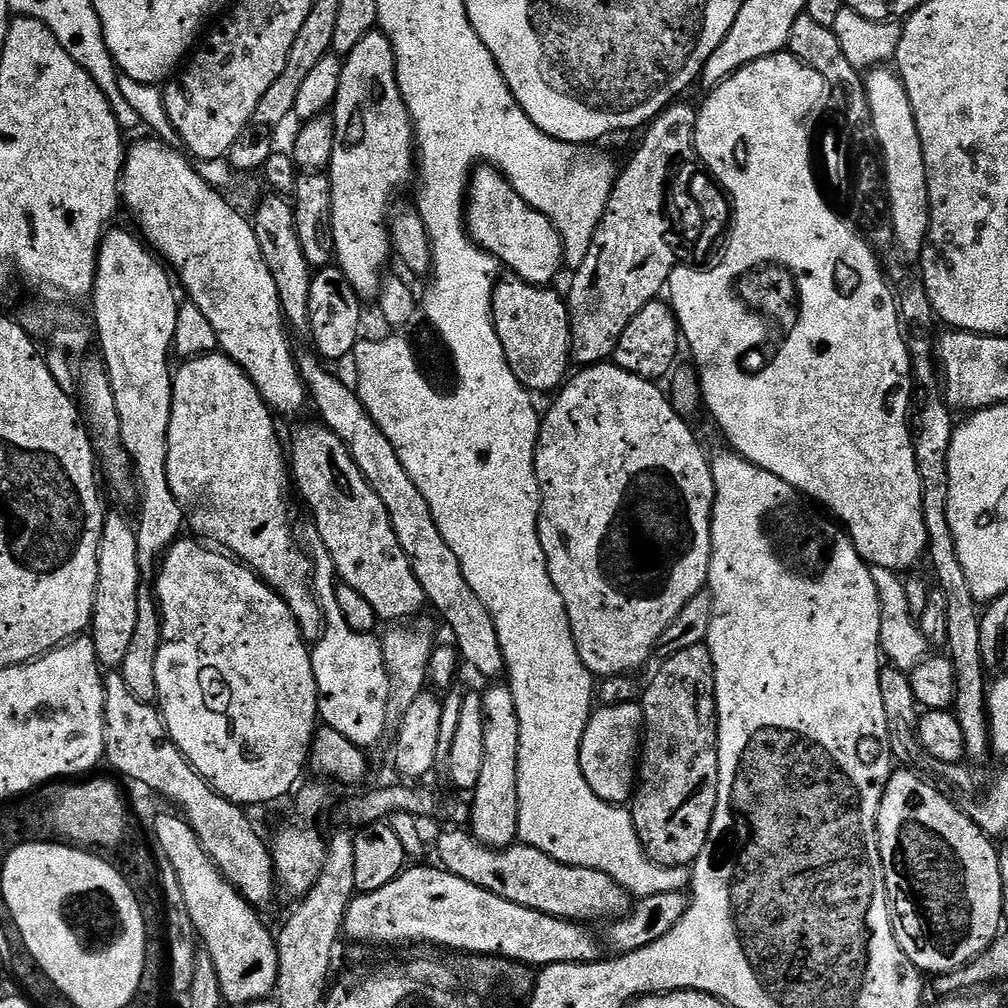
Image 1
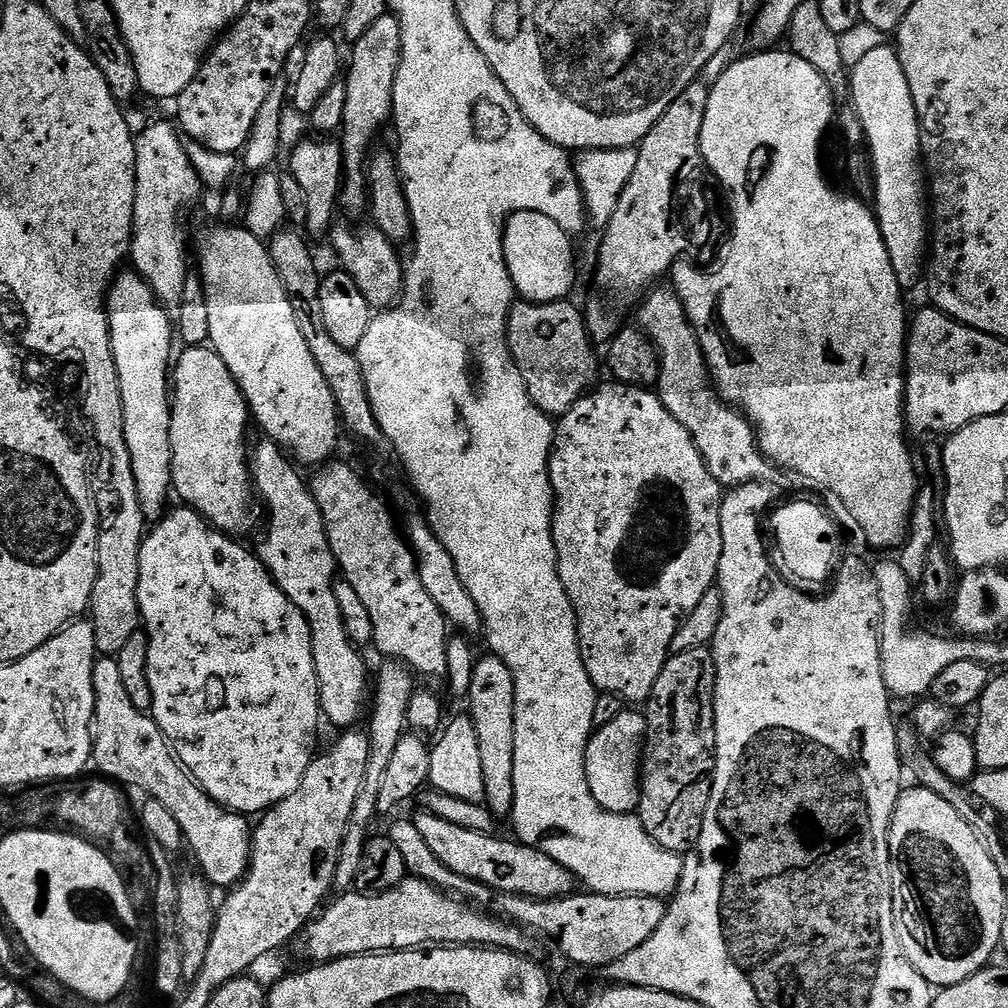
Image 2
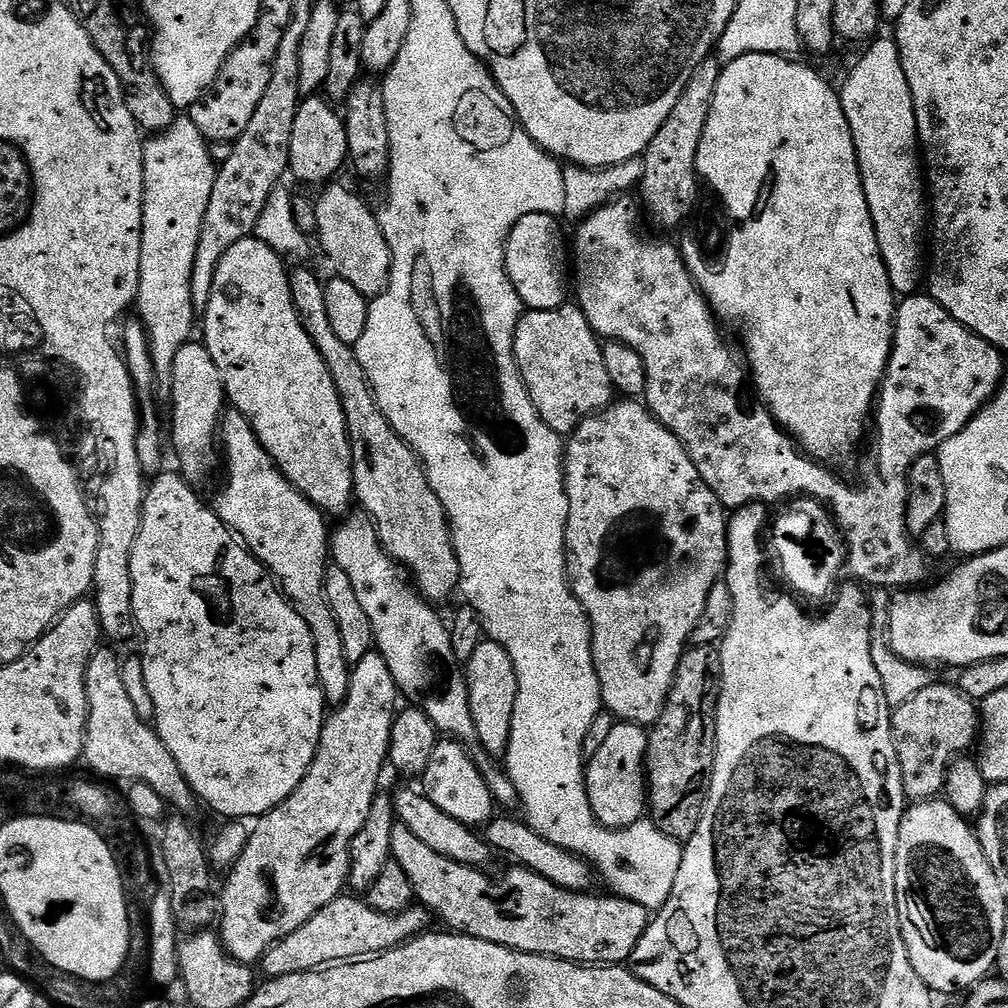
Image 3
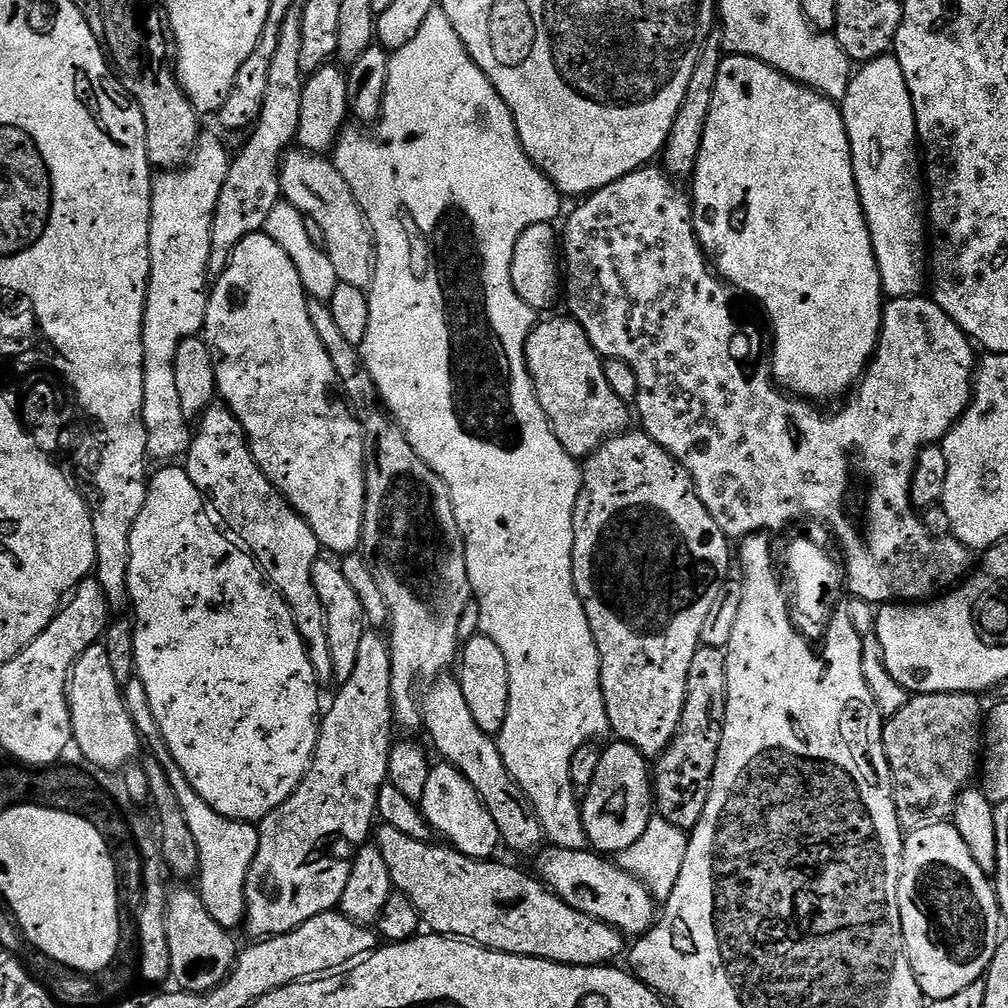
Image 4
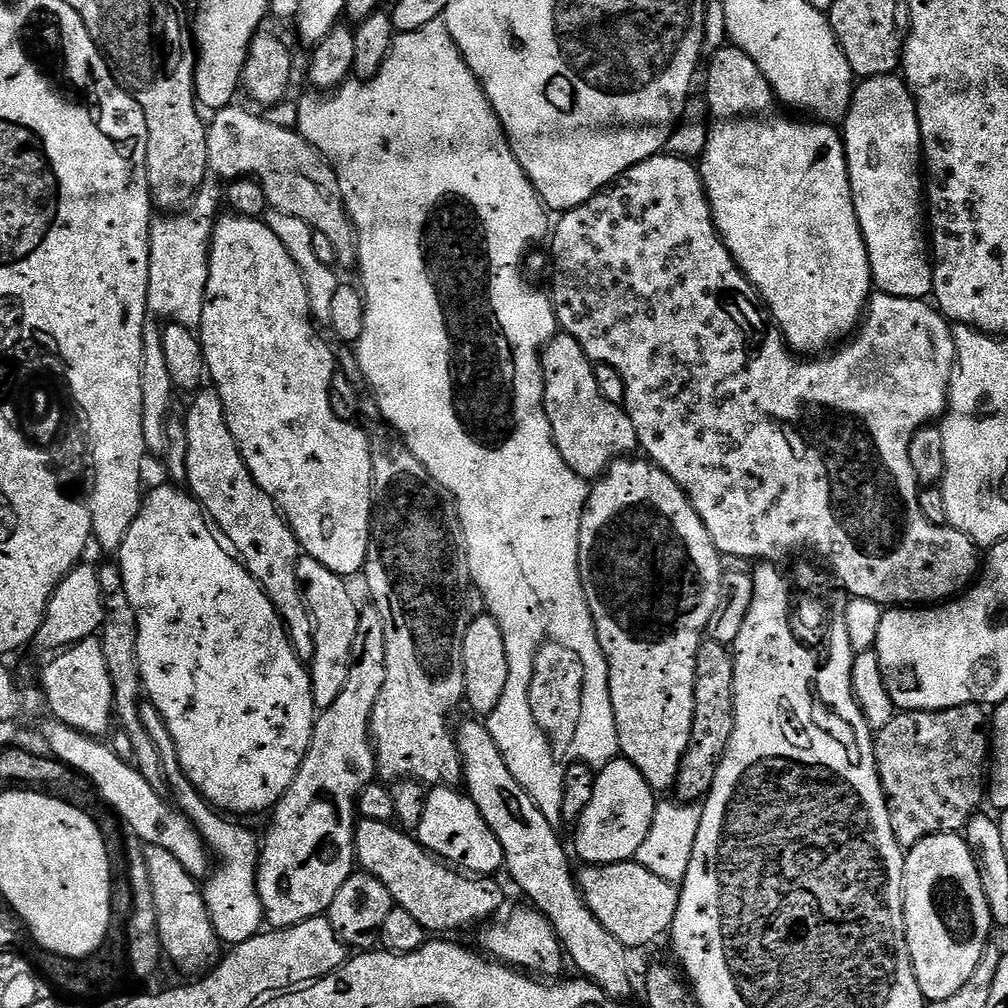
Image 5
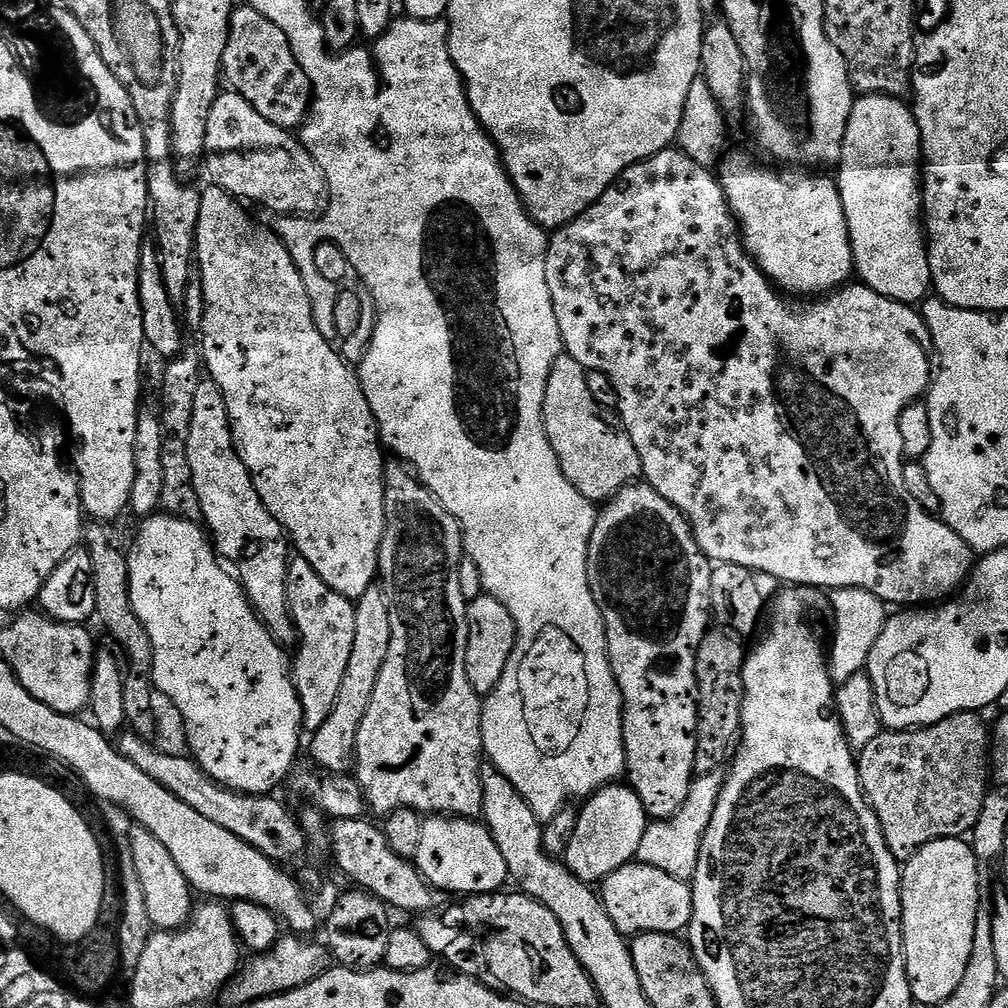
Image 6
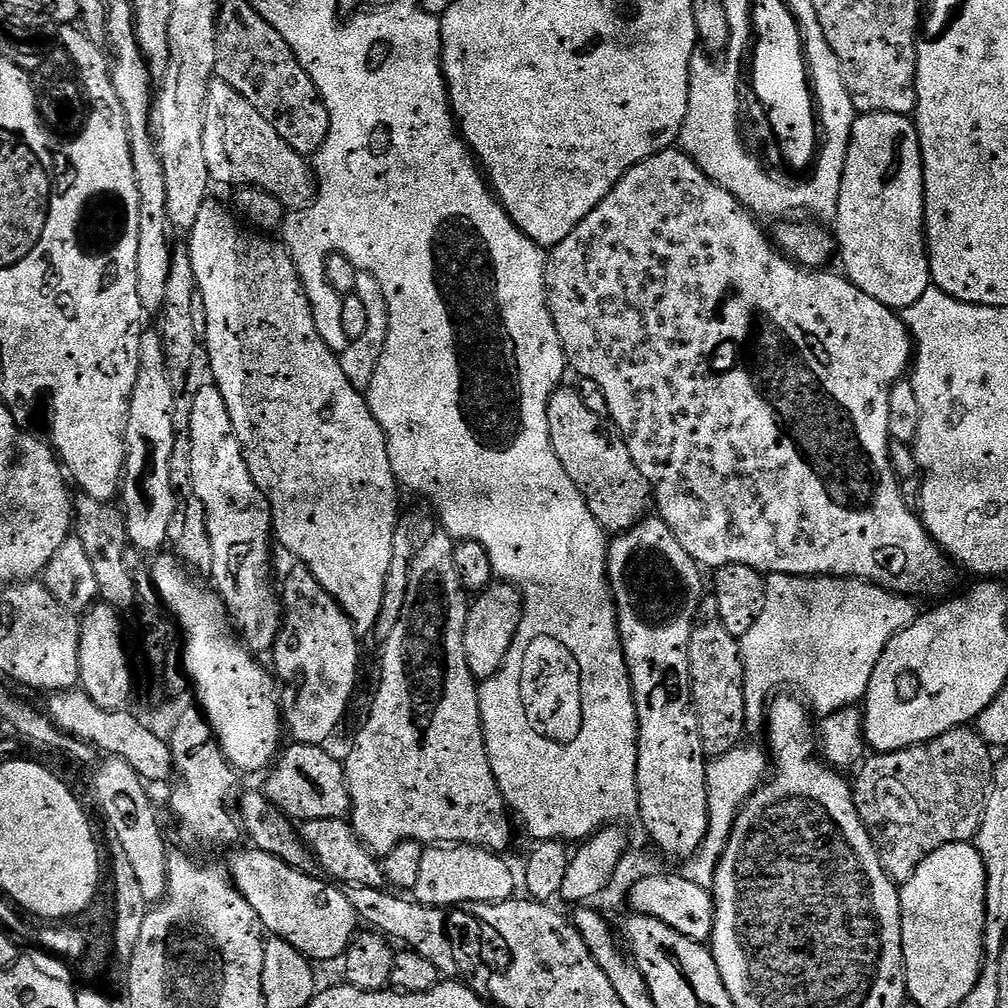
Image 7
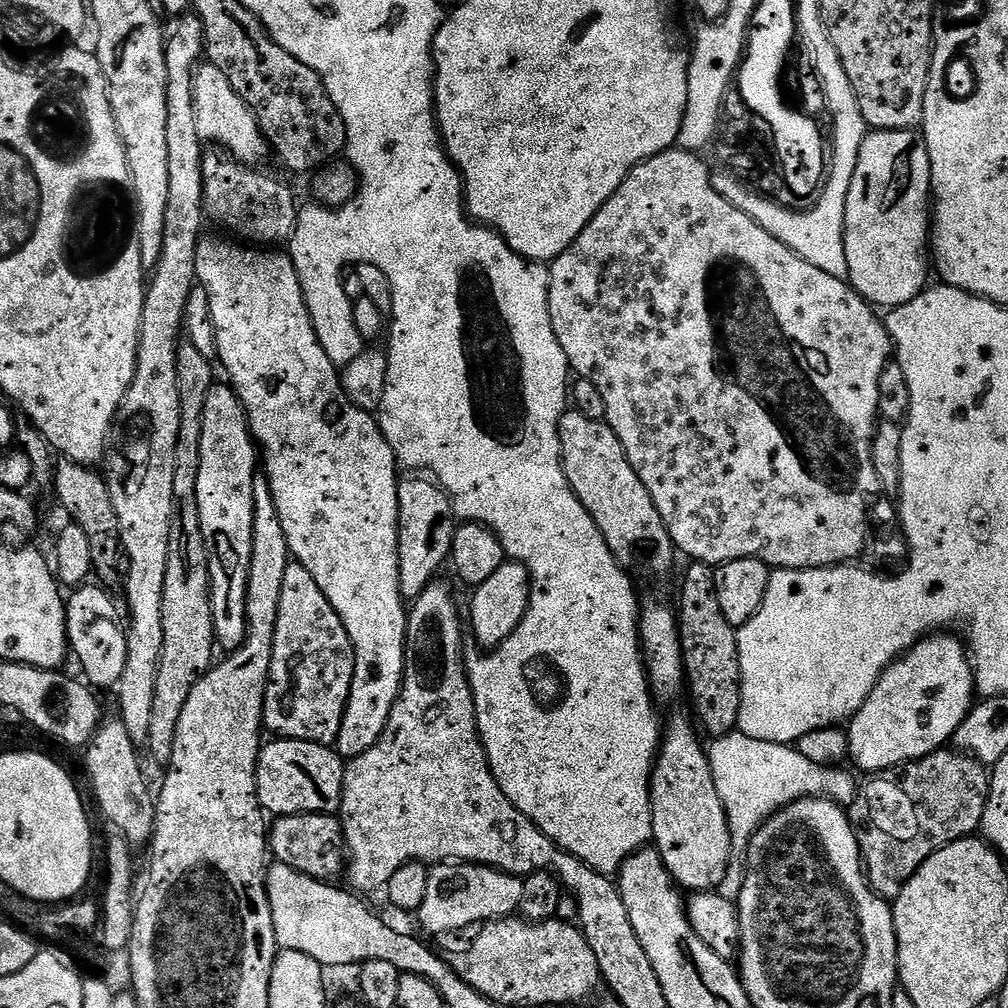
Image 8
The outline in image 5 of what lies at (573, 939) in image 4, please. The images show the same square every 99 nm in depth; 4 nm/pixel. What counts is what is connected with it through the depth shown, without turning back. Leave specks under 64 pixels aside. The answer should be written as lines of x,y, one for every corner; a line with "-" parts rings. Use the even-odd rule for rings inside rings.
361,819
357,823
355,863
378,878
390,890
393,905
406,910
428,934
452,934
448,932
455,928
479,925
500,904
495,879
477,878
449,866
423,848
415,835
389,822

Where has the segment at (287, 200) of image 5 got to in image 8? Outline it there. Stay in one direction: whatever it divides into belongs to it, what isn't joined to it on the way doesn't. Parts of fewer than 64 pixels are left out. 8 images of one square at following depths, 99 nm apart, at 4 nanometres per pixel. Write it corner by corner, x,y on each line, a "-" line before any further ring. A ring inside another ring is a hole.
207,62
201,63
196,69
194,119
198,122
198,134
201,140
212,146
219,146
233,160
238,160
241,164
260,166
263,165
260,163
270,156
270,145
250,106
236,93
234,86
230,86
226,74
222,74
218,66

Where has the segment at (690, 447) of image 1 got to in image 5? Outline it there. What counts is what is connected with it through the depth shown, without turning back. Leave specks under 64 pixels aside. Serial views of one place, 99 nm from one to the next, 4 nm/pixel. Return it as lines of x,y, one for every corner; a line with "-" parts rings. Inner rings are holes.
636,459
615,460
605,470
603,476
591,485
588,501
580,519
580,577
586,594
586,602
590,606
590,614
594,618
596,637
608,663
610,702
614,706
614,722
618,730
620,756
629,760
634,766
638,766
639,773
642,774
642,778
646,778
646,782
652,787
653,792
663,794
667,788
668,791
675,789
680,763
686,754
686,746
690,746
690,734
694,726
694,710
696,709
696,659
700,645
706,639
710,618
718,606
718,594
726,568
725,565
720,565
722,557
710,538
710,530
706,530
698,510
694,510
694,506
682,490
682,486
678,486
678,482
674,482
674,478
670,478
670,474
666,474
651,460
-
615,524
620,524
616,528
616,532
620,536
611,536
608,533
608,528
614,527

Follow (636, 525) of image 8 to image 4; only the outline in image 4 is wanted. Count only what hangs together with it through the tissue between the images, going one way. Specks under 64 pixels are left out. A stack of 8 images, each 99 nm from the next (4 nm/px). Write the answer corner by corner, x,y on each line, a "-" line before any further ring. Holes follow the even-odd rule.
561,314
553,320
541,319
532,329
526,342
524,357
528,363
528,373
532,384
536,387
536,397
558,438
562,442
562,450
577,458
587,458
600,448
610,437
629,431
629,405
614,390
610,390
610,382
606,382
604,360
594,350
590,338
586,338
586,330
578,326
578,322

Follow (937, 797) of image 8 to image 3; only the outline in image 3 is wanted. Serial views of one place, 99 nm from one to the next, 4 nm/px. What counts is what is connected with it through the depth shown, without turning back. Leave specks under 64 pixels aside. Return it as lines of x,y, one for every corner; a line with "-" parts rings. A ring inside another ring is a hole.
933,682
910,702
892,713
892,741
902,766
904,794
909,801
935,800
944,791
948,767
961,759
968,747
975,745
981,731
977,701
971,700
959,687

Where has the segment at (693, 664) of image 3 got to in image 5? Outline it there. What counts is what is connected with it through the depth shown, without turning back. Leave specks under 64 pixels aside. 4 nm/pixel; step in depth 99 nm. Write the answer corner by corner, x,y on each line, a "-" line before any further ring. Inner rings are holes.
705,639
696,659
696,709
694,726
690,734
690,746
680,763
674,795
680,804
694,804
703,801
714,786
720,759
724,757
730,734
734,730
734,662
731,651
725,645

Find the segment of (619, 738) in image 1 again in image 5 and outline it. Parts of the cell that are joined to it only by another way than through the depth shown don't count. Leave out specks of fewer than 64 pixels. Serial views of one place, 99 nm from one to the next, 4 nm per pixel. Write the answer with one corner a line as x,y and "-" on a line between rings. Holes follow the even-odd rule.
617,758
596,772
594,794
590,806
581,814
576,828
576,852
584,864
623,864
636,855
638,846
646,842
654,822
657,793
642,778
638,766

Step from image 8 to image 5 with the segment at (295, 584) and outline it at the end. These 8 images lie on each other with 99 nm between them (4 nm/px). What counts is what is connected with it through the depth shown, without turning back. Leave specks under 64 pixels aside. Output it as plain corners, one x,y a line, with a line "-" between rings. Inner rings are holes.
301,555
298,582
314,626
314,658
310,665
312,693
317,709
323,710
334,702
334,698
338,698
338,694
342,694
346,678
350,678
350,666
354,659
354,633
358,630
362,608
361,605
356,605
356,600
348,589
349,581
334,574
334,570
326,570
318,558

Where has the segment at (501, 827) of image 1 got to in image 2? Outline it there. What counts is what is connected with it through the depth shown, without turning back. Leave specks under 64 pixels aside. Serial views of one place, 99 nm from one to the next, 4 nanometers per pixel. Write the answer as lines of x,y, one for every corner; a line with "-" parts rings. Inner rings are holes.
484,654
474,666
474,682
466,697
467,715
474,722
478,734
478,751
482,757
482,782
486,782
484,803
497,818
507,817
514,802
514,674
506,662
494,655

